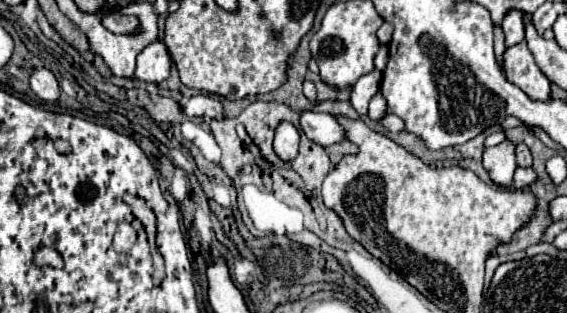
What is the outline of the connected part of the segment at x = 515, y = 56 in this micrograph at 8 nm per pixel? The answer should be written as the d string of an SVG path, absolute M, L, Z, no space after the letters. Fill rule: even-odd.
M520 42L504 52L504 72L508 82L518 86L532 100L546 102L550 100L550 80L530 58L526 42Z

